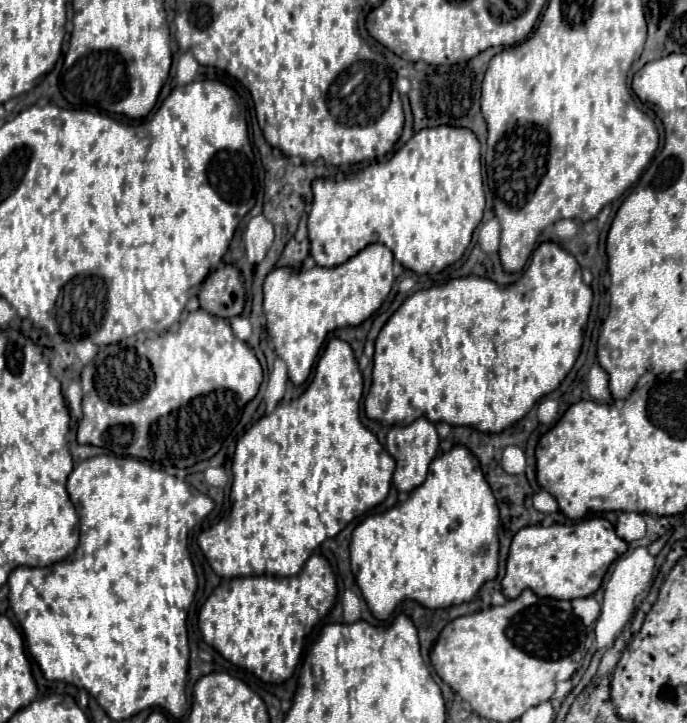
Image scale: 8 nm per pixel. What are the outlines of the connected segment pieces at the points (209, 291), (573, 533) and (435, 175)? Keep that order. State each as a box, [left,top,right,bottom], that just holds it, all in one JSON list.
[[198,264,246,318],[502,518,628,600],[308,124,484,274]]

